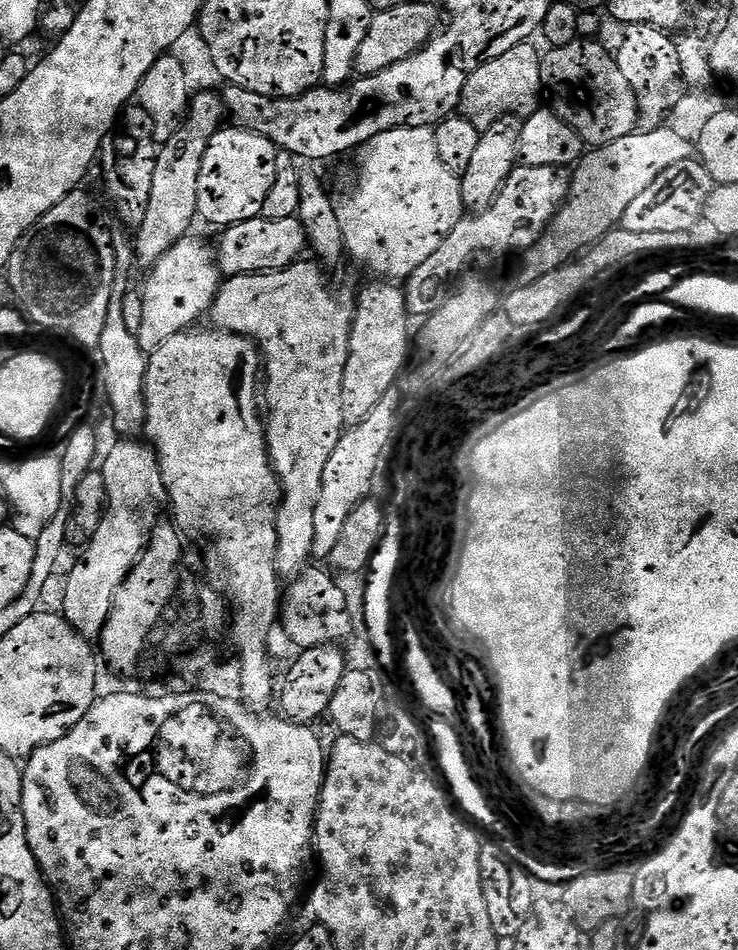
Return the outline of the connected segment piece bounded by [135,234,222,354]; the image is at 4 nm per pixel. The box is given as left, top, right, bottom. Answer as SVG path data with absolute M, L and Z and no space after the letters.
M188 234L183 240L178 241L168 253L162 254L161 258L147 273L148 281L142 287L144 305L142 306L142 330L135 334L140 340L145 352L152 353L155 348L166 338L174 338L174 334L191 329L192 324L200 315L211 309L216 301L216 293L220 291L222 273L219 264L216 263L210 248L207 248L200 240L195 240L194 235Z

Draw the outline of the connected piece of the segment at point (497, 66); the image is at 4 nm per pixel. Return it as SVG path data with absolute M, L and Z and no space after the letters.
M529 42L514 46L514 50L506 50L502 58L494 58L474 74L466 82L466 86L460 95L459 115L469 120L475 128L481 130L494 126L498 118L503 116L519 116L527 118L541 111L540 92L545 91L544 79L542 78L541 53L536 53L535 43Z

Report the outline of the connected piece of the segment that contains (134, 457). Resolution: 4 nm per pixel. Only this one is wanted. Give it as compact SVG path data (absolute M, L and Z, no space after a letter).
M124 438L108 452L104 460L102 471L106 482L107 504L104 507L104 516L98 526L97 533L89 541L87 547L79 554L80 561L68 572L68 581L64 584L64 609L62 615L68 621L68 625L90 642L99 641L104 633L106 622L112 613L112 607L116 601L120 587L126 582L126 578L132 572L132 568L140 560L144 553L144 547L148 544L153 530L155 530L160 516L160 503L163 505L166 500L164 491L164 479L160 469L160 459L156 456L156 449L147 443L136 444L135 439Z

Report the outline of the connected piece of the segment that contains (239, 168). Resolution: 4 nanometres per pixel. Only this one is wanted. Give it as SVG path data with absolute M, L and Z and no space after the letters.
M235 126L221 127L210 138L202 159L198 177L197 217L208 224L227 226L259 216L262 202L266 202L266 194L270 194L270 186L274 186L277 151L276 144L270 142L270 138L262 138L262 134Z

